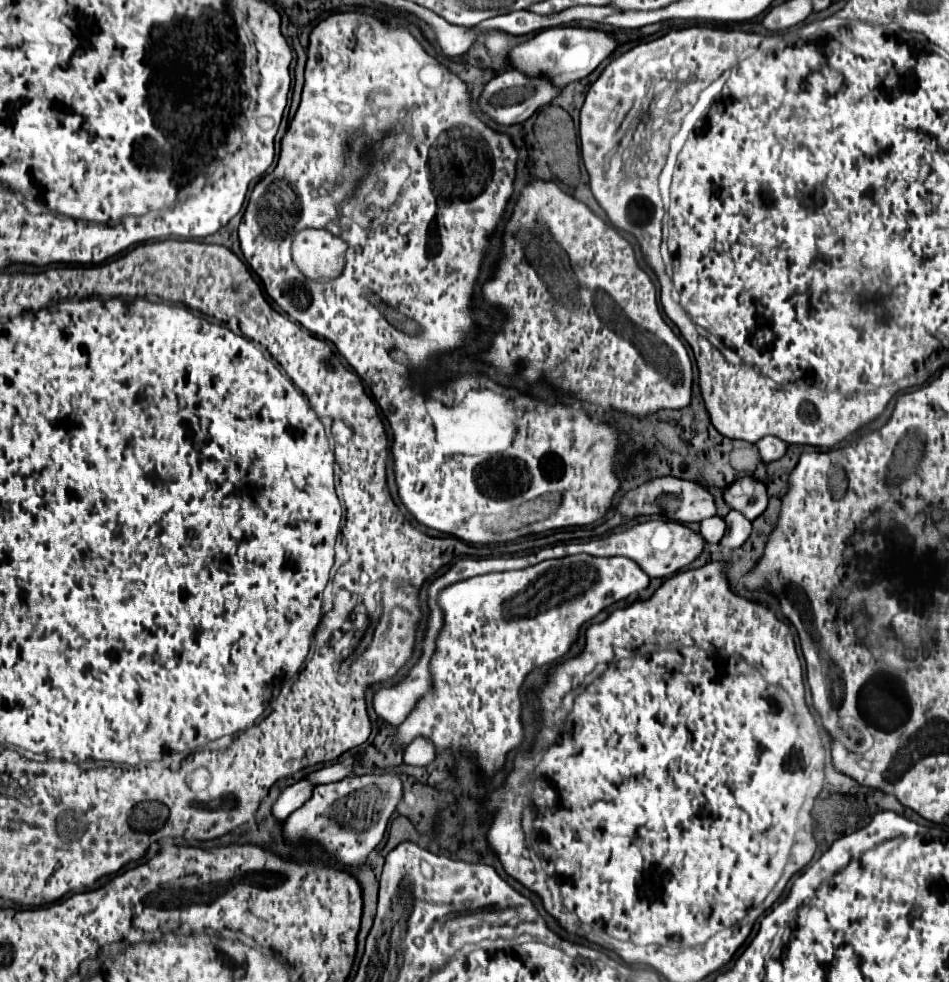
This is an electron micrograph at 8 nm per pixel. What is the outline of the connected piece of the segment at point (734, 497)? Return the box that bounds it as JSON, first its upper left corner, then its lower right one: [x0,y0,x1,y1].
[723,477,767,521]

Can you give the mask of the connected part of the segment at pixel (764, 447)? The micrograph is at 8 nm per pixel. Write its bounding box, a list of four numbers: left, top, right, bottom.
[755,437,787,463]

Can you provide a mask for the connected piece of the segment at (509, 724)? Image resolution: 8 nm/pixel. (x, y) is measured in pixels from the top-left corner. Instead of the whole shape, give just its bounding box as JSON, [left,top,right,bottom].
[391,555,649,779]

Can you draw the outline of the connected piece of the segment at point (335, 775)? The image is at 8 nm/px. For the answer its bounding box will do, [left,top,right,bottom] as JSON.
[305,763,351,785]

